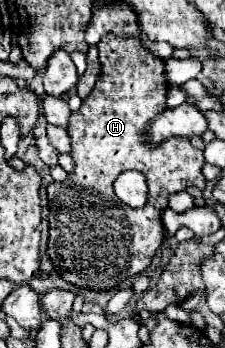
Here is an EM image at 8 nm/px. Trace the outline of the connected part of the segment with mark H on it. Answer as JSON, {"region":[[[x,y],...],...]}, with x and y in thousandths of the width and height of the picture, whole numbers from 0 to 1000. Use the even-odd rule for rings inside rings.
{"region":[[[467,101],[431,141],[458,187],[449,216],[360,313],[307,336],[298,359],[316,451],[333,463],[324,509],[236,520],[209,537],[209,733],[236,773],[298,813],[351,830],[476,836],[671,761],[671,744],[733,687],[716,606],[742,595],[751,560],[822,549],[831,537],[902,543],[911,509],[893,474],[911,457],[840,399],[760,394],[707,422],[627,411],[627,376],[689,330],[733,319],[751,244],[724,170],[653,147],[627,112],[547,112],[520,101]],[[564,486],[627,491],[653,509],[662,578],[627,601],[591,601],[511,566],[502,520]]]}

